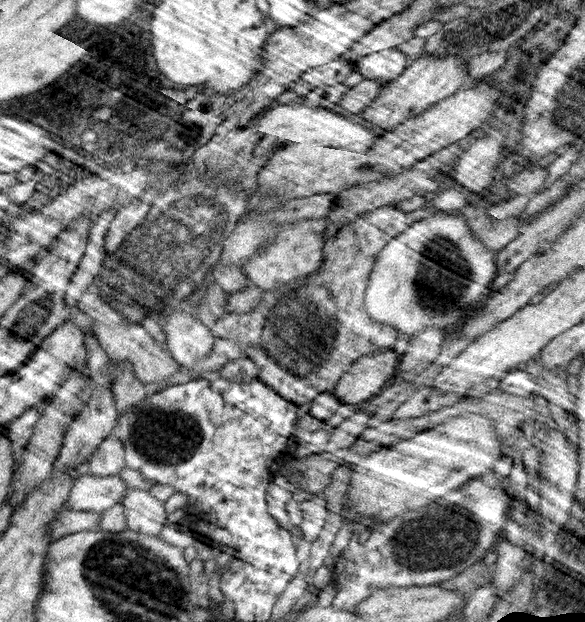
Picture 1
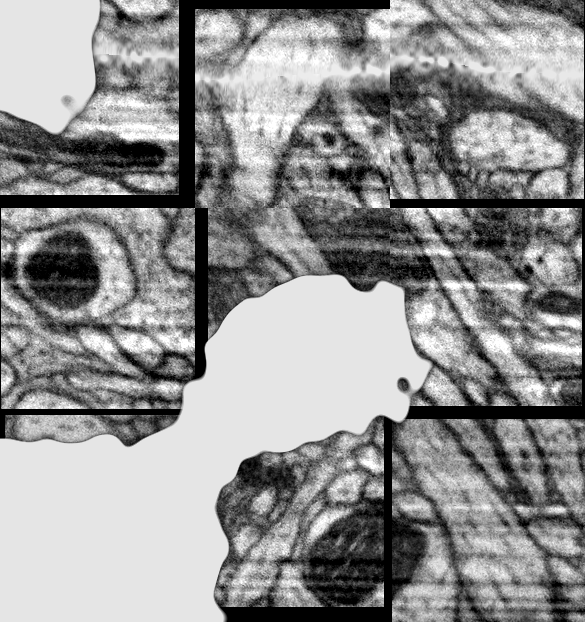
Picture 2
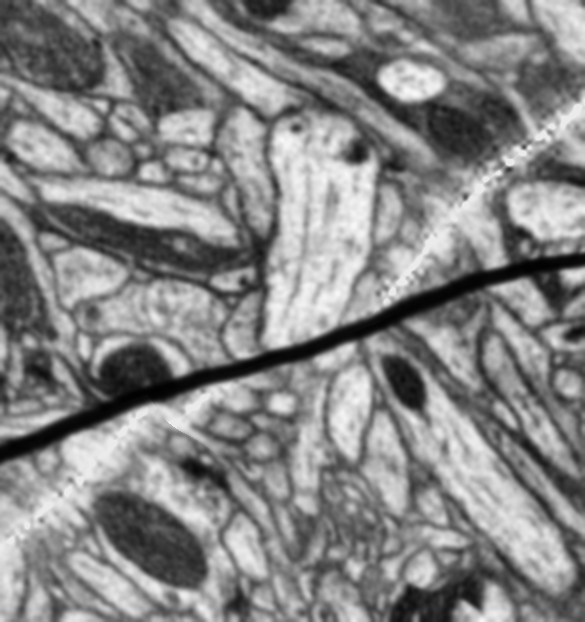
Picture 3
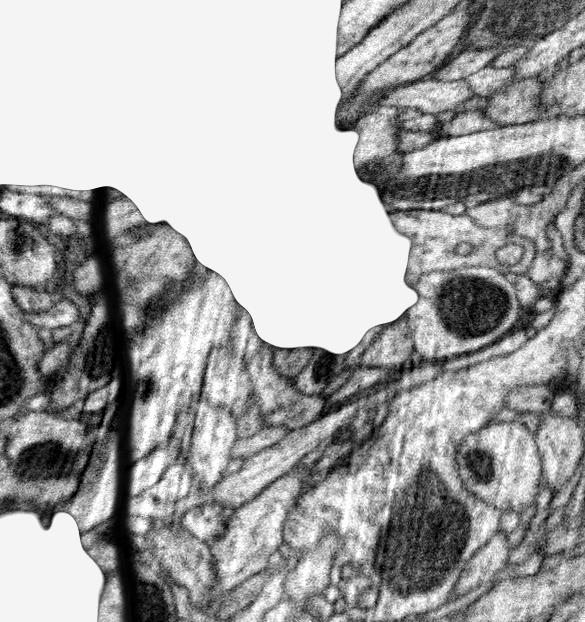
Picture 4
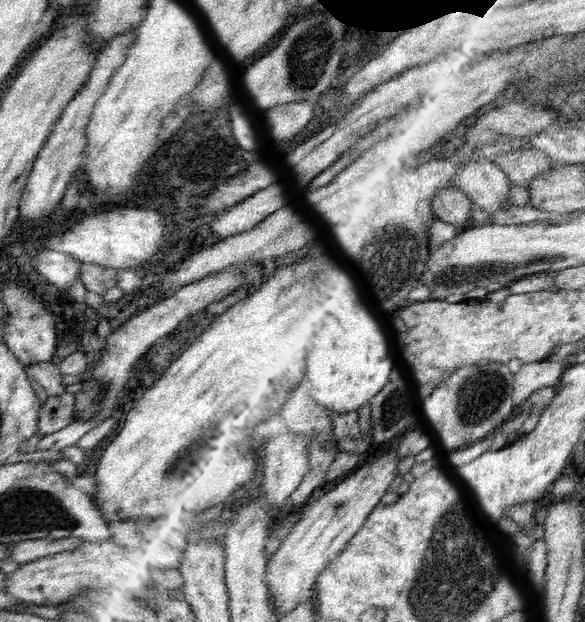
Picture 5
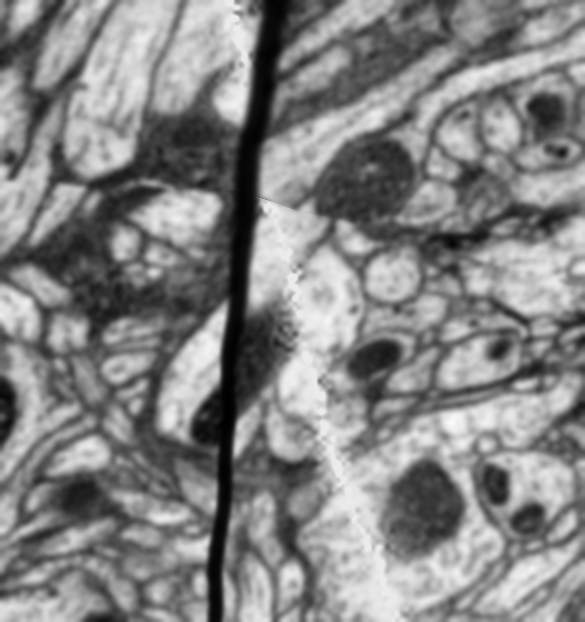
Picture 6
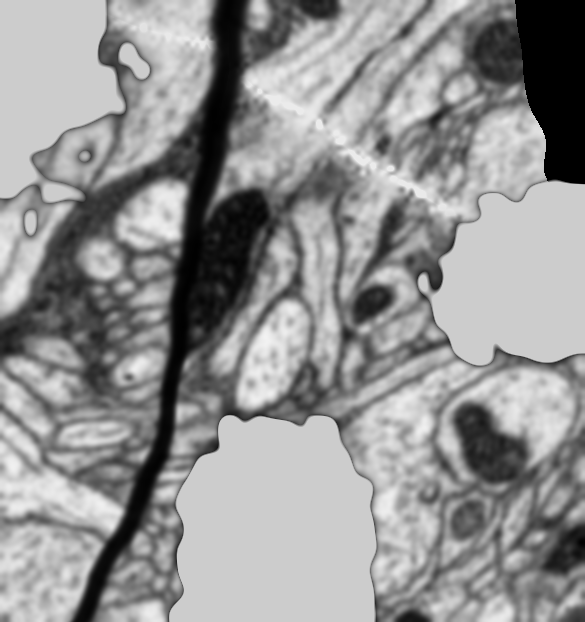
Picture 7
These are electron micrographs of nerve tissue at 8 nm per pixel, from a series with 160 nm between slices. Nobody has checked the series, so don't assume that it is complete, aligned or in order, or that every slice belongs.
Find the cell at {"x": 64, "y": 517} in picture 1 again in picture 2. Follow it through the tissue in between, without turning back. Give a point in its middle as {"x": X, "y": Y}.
{"x": 414, "y": 506}

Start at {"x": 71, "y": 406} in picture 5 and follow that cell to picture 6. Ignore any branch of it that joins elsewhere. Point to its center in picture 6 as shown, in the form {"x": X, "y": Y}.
{"x": 118, "y": 369}

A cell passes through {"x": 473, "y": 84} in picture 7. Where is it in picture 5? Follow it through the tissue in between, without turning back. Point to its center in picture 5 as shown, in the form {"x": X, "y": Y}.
{"x": 486, "y": 184}

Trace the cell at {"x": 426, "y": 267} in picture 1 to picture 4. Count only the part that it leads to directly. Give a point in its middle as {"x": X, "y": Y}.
{"x": 457, "y": 310}

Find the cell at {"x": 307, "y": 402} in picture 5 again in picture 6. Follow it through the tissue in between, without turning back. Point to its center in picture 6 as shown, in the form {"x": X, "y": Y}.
{"x": 288, "y": 442}

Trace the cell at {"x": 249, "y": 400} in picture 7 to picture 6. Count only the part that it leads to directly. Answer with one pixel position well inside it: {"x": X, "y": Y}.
{"x": 320, "y": 316}

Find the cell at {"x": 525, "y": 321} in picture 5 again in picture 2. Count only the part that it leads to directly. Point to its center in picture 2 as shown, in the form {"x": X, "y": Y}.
{"x": 185, "y": 314}

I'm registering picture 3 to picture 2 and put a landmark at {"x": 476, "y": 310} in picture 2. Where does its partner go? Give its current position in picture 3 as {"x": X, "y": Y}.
{"x": 527, "y": 344}

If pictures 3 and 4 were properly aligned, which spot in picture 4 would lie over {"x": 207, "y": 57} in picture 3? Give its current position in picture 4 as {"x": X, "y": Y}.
{"x": 356, "y": 31}

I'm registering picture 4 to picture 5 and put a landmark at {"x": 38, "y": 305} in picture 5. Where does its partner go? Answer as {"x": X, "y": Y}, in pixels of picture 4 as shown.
{"x": 38, "y": 245}

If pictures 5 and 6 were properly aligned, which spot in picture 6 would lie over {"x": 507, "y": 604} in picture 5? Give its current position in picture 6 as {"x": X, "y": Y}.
{"x": 482, "y": 550}

